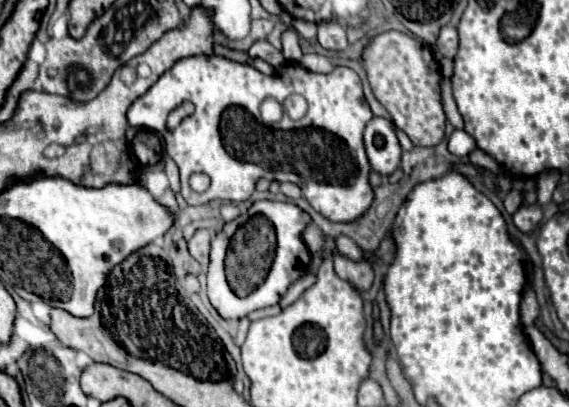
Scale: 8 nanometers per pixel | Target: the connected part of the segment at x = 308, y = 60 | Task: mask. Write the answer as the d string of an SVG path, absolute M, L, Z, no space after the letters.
M306 53L300 59L300 65L306 67L308 71L314 71L314 73L330 73L332 71L330 59L324 55L318 55L318 53Z

